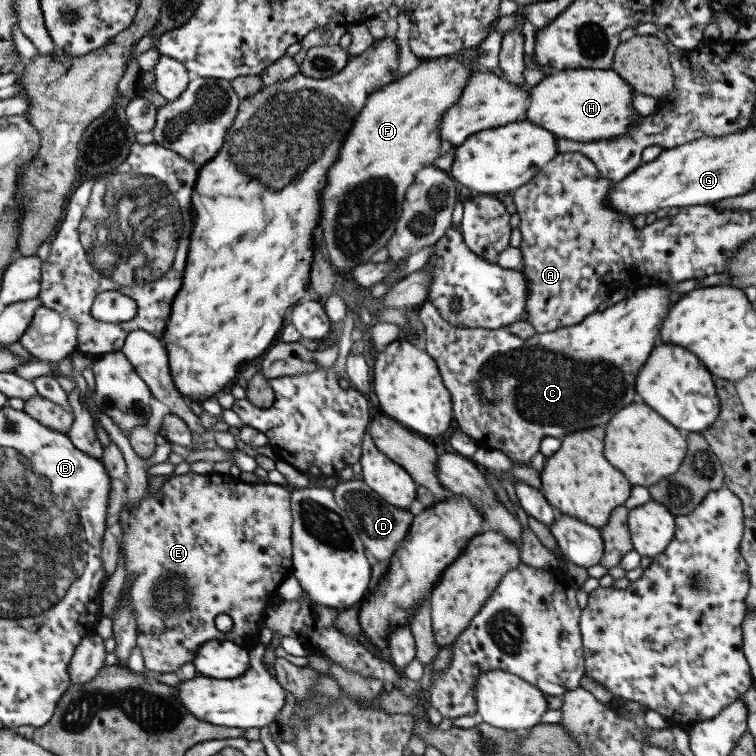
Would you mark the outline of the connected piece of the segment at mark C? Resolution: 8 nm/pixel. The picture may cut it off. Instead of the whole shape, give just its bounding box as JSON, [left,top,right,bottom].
[416,284,672,492]

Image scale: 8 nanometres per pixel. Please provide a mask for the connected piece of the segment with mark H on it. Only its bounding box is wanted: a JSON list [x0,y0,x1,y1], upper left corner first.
[525,69,640,143]

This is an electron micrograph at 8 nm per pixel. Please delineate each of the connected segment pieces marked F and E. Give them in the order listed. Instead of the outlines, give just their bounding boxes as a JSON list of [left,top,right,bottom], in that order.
[[318,47,478,274],[117,471,292,674]]

